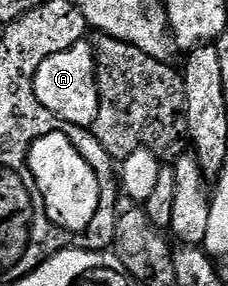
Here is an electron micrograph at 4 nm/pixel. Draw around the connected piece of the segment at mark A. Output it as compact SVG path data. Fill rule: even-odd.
M84 41L65 49L61 53L53 53L53 57L45 57L35 74L35 96L49 113L53 113L61 121L69 121L69 125L77 125L88 129L94 128L97 109L99 108L99 90L95 80L95 49L90 42Z

